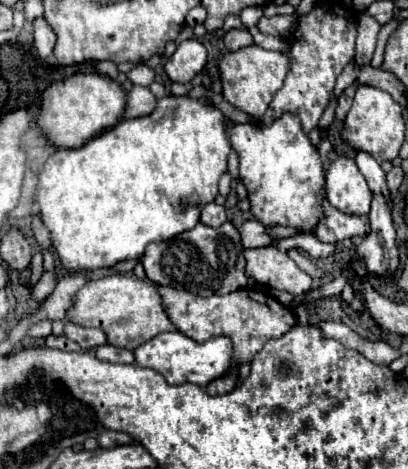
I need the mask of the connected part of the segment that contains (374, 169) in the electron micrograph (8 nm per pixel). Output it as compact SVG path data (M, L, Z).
M356 152L354 160L356 160L358 170L360 170L362 176L366 178L368 188L372 190L372 194L384 196L388 208L392 208L392 198L390 198L390 192L388 192L388 186L386 186L386 174L384 174L384 170L380 168L380 164L378 164L370 154L366 154L366 152Z

